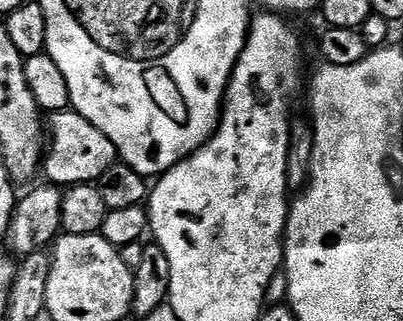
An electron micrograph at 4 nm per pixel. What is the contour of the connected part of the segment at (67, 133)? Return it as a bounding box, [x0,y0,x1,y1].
[45,109,117,185]

